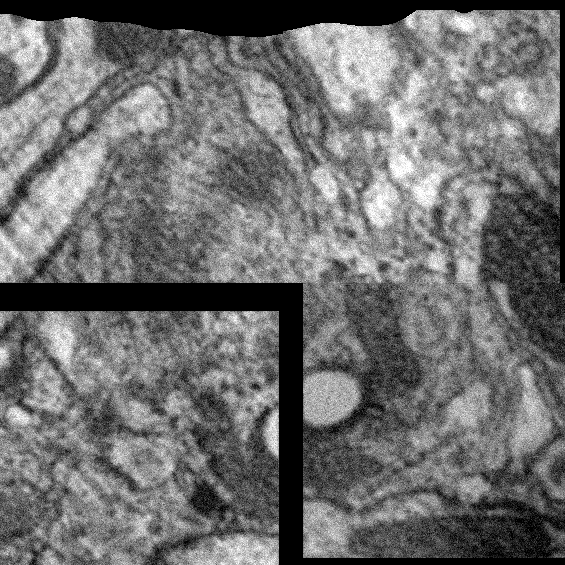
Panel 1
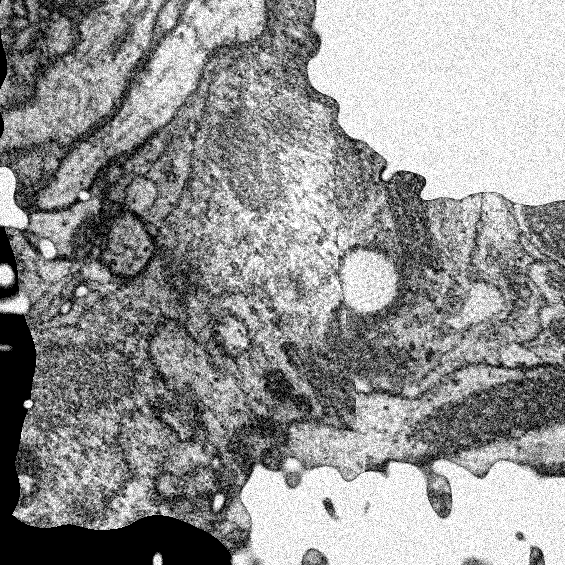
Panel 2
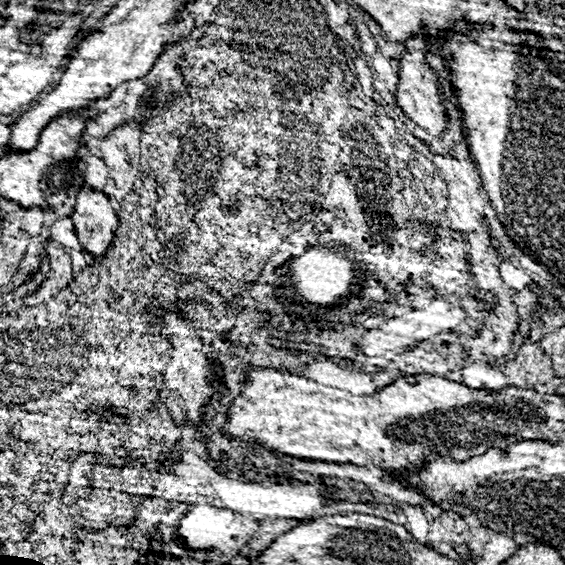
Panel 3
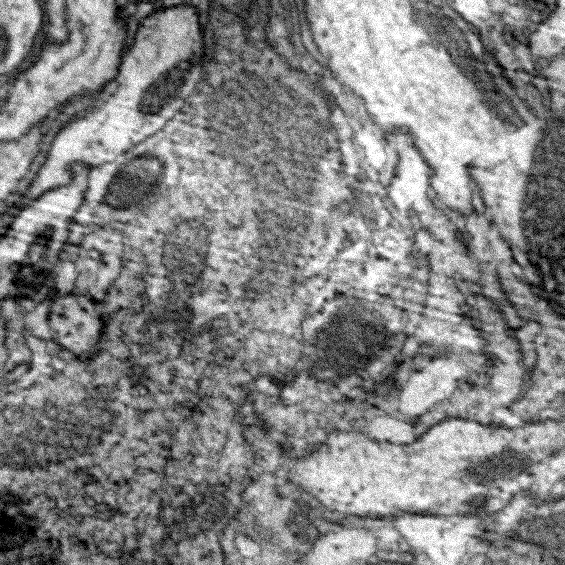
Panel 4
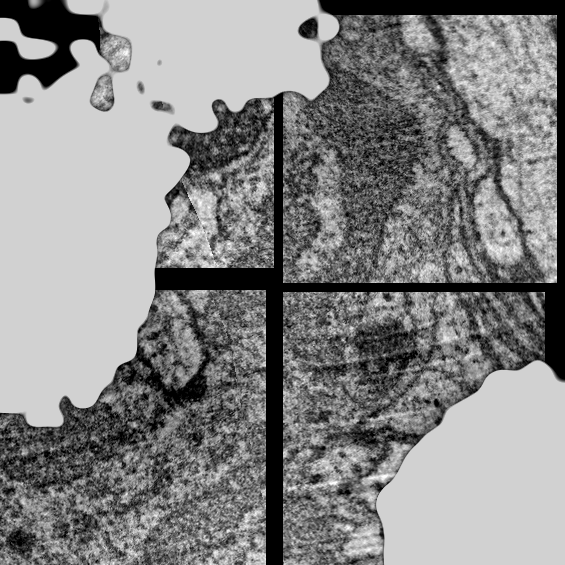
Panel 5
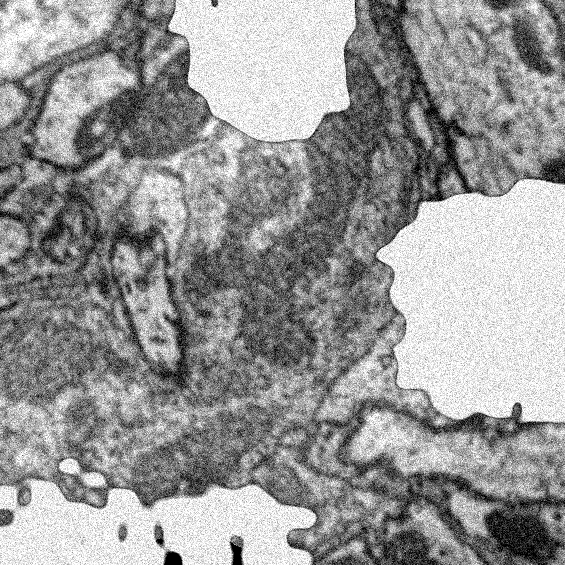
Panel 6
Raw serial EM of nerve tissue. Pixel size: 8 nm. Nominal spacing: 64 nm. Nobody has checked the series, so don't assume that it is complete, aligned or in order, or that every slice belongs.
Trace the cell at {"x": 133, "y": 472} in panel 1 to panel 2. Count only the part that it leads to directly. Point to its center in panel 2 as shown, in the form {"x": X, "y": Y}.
{"x": 236, "y": 337}

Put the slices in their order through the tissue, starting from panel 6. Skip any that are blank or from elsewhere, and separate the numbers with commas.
6, 5, 4, 3, 2, 1

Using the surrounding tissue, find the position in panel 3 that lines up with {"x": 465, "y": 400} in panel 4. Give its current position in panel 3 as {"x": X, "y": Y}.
{"x": 433, "y": 356}

